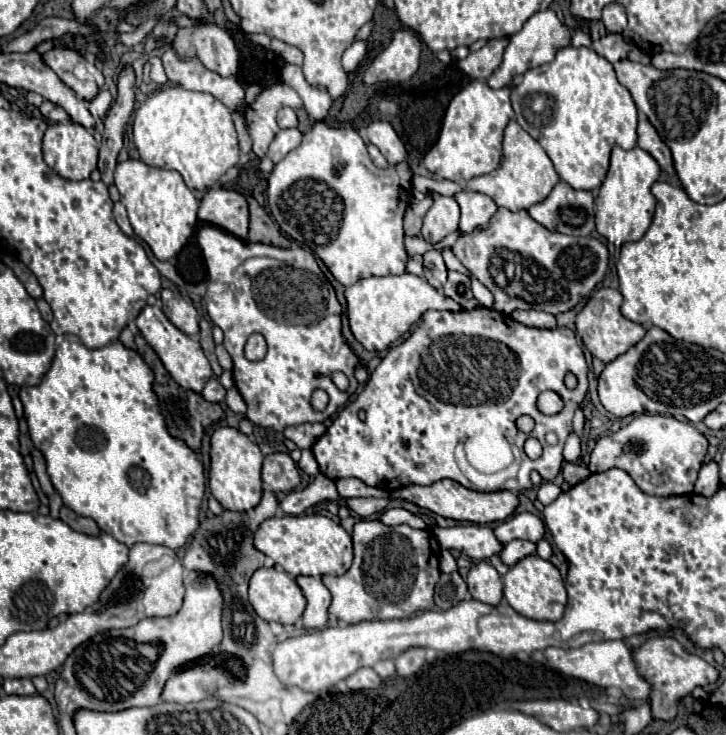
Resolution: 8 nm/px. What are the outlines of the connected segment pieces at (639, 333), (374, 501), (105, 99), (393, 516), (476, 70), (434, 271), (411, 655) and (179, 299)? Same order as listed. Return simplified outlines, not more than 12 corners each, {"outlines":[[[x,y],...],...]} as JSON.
{"outlines":[[[599,288],[577,314],[585,348],[613,362],[643,336],[619,308],[623,296]],[[351,498],[347,506],[361,518],[379,516],[389,500]],[[101,90],[89,102],[89,112],[101,120],[113,100],[109,90]],[[387,510],[381,514],[385,526],[409,524],[425,530],[419,516],[401,510]],[[489,40],[457,66],[487,80],[501,64],[505,40]],[[441,252],[423,254],[425,278],[441,292],[448,275]],[[413,648],[395,660],[397,676],[413,676],[425,664],[425,650]],[[161,292],[165,316],[185,334],[199,332],[197,310],[179,292]]]}

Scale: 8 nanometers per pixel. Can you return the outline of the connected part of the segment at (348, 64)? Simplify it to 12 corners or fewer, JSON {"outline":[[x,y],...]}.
{"outline":[[363,40],[343,52],[341,64],[345,72],[359,66],[367,44]]}

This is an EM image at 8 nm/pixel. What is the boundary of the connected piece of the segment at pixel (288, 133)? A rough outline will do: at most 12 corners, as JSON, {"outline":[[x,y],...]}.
{"outline":[[297,128],[279,130],[269,144],[267,156],[277,164],[297,144]]}

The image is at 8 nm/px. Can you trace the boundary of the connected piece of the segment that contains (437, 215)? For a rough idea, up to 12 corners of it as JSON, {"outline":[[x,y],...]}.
{"outline":[[437,196],[425,214],[421,236],[439,242],[455,232],[459,204]]}

